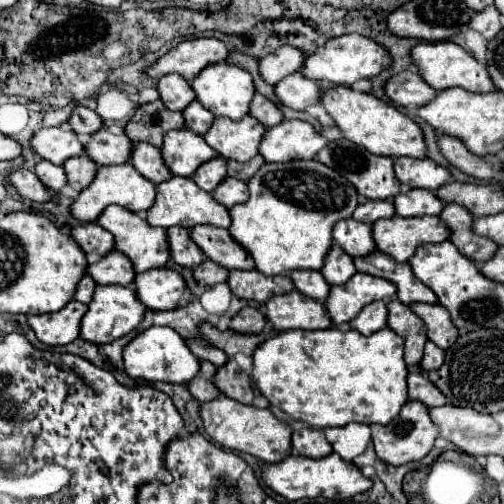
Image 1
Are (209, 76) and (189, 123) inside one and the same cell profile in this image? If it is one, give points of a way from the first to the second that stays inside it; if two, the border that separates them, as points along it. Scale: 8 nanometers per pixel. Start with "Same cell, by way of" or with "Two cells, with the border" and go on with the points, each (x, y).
Two cells, with the border (195, 100), (198, 101), (199, 104), (202, 104), (202, 107), (204, 107), (204, 109), (207, 109), (210, 113), (212, 113), (212, 115), (215, 116)

